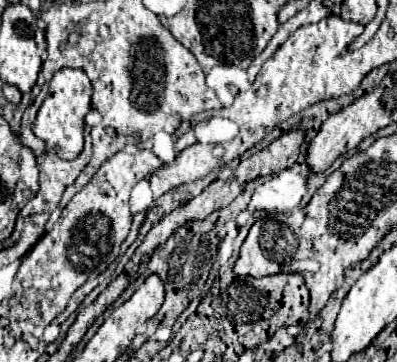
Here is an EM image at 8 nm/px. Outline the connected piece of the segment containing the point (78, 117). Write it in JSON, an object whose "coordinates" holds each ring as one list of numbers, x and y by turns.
{"coordinates":[[61,68,51,78,49,94,37,112,37,118,33,122,33,132,49,148,53,148,59,158,73,160,77,158,77,154,81,154,85,114,89,110,91,110,91,82,87,74,79,68]]}

